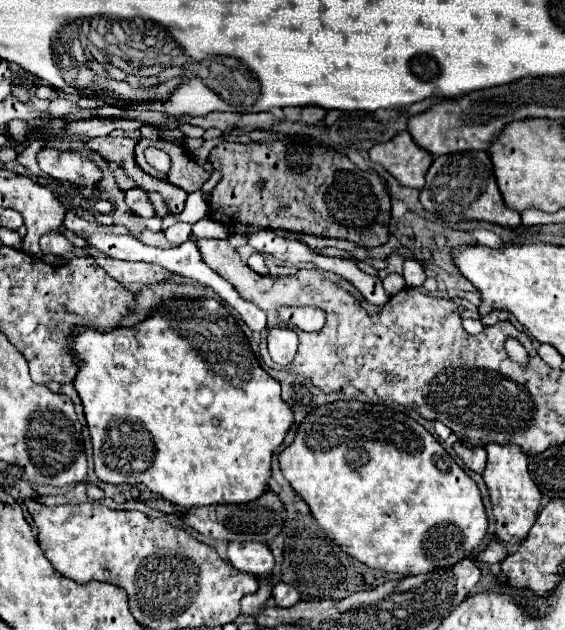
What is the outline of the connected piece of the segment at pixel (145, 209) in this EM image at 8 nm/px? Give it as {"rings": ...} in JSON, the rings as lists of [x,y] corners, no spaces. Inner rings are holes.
{"rings":[[[142,188],[126,190],[126,204],[128,204],[128,208],[130,208],[134,214],[138,214],[138,216],[144,216],[144,218],[156,216],[154,206],[148,202],[148,194],[142,192]]]}

